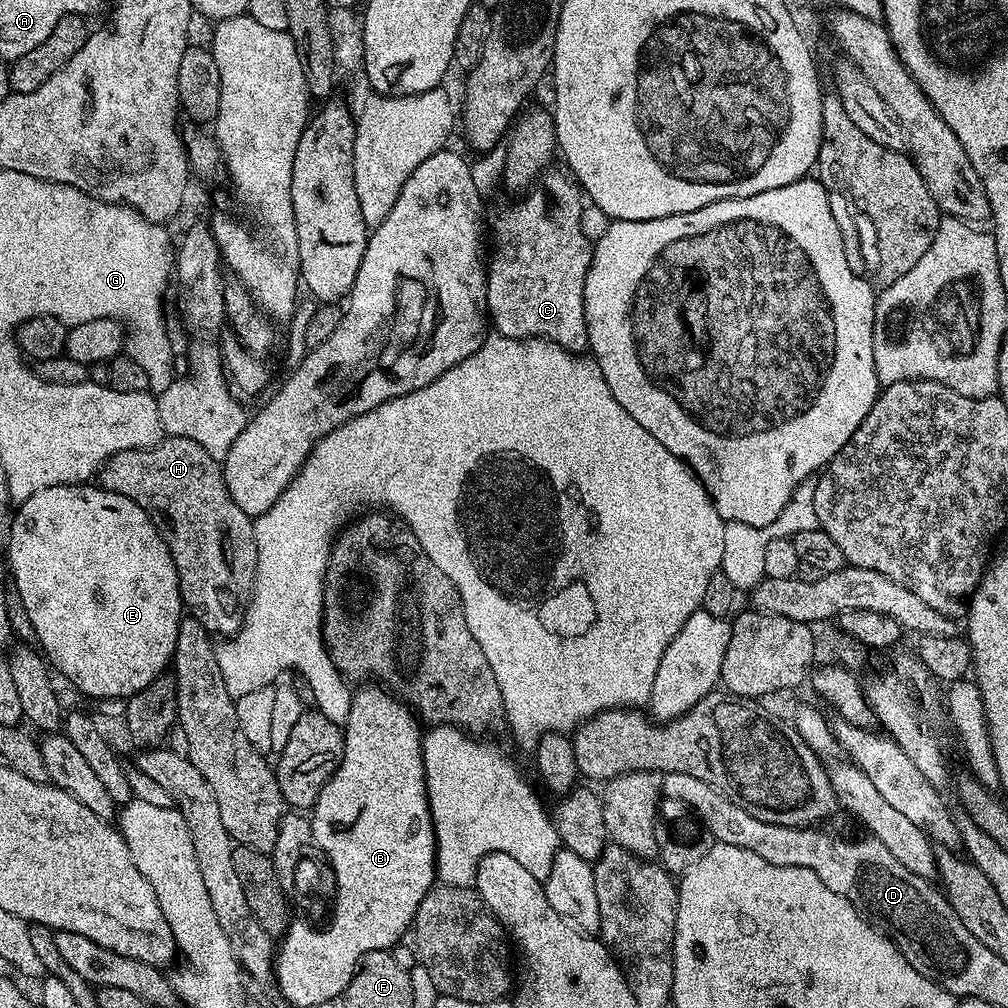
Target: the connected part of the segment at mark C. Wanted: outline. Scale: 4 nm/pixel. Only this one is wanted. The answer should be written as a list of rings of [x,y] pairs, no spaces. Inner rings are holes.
[[[549,171],[538,186],[520,198],[525,200],[510,205],[496,220],[496,245],[491,245],[490,259],[487,261],[488,315],[491,327],[499,335],[515,340],[549,340],[562,346],[567,352],[580,354],[588,348],[584,287],[594,244],[586,238],[586,234],[582,234],[582,210],[585,201],[582,199],[580,185],[571,175],[556,171]],[[546,190],[552,194],[548,208],[542,196]]]

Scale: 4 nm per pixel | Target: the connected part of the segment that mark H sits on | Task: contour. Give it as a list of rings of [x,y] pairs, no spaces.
[[[168,436],[152,448],[122,450],[114,454],[100,467],[98,484],[114,494],[122,494],[122,498],[130,498],[130,502],[142,506],[144,515],[152,519],[152,526],[158,530],[163,547],[168,549],[169,561],[178,570],[180,597],[184,599],[184,607],[191,619],[197,620],[213,637],[235,636],[252,599],[258,546],[253,517],[243,513],[238,502],[230,498],[221,461],[206,454],[206,450],[190,438]]]

